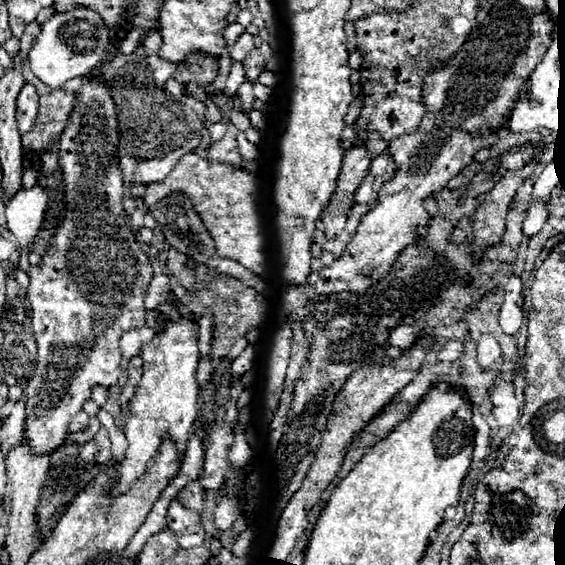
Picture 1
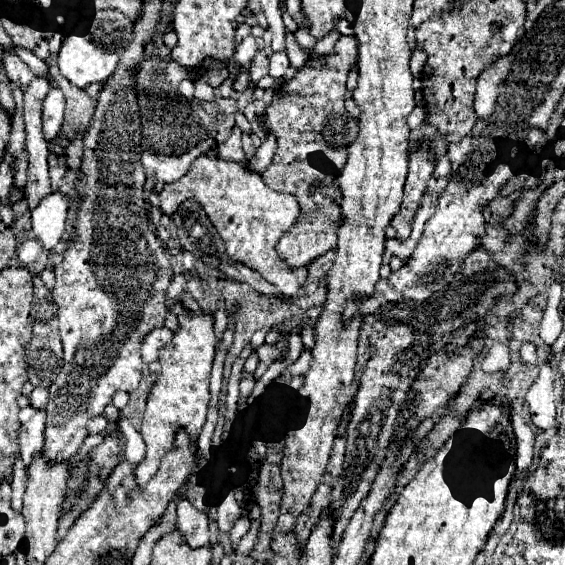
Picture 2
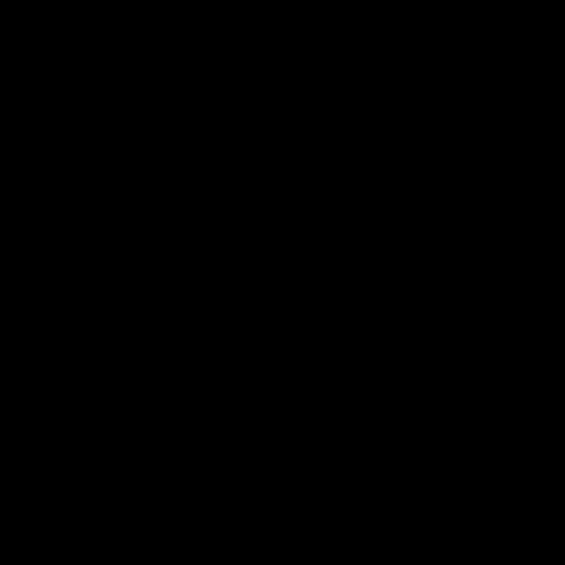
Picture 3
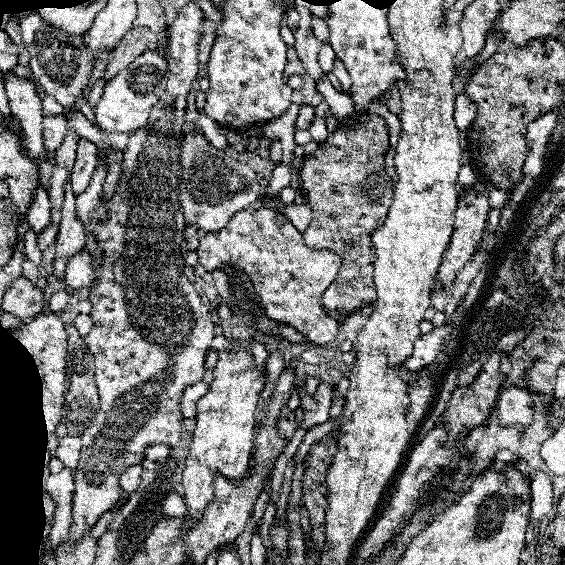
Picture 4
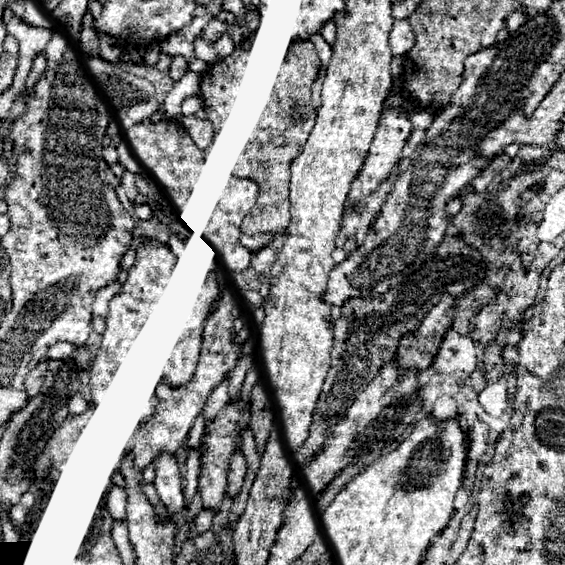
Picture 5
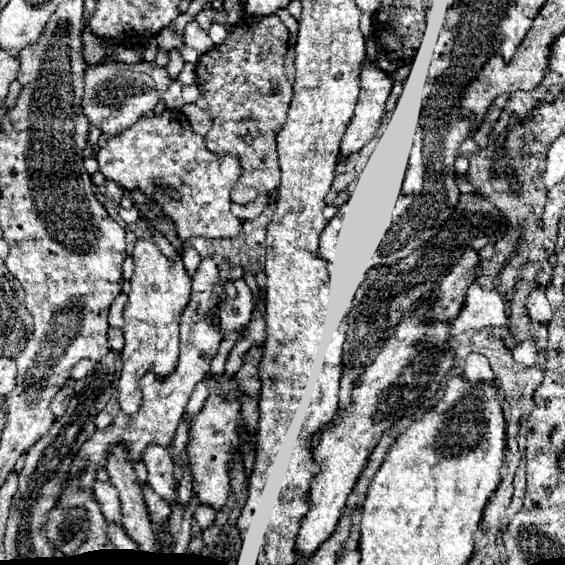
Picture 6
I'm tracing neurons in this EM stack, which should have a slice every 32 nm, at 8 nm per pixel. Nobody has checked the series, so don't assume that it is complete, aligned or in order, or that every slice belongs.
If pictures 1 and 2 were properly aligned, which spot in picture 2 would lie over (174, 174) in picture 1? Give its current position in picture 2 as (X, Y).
(188, 175)

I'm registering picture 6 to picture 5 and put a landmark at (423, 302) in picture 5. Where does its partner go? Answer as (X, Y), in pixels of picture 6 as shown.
(446, 260)

